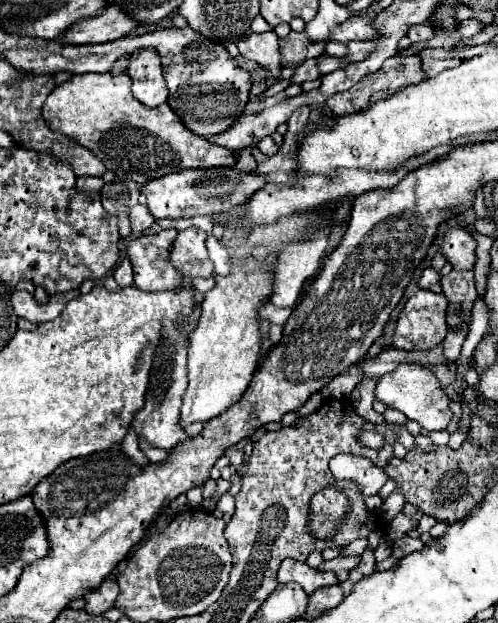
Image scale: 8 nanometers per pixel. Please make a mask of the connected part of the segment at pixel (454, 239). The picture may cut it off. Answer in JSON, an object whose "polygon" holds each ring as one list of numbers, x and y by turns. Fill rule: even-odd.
{"polygon":[[450,228,440,246,454,270,474,270,476,240,462,228]]}

